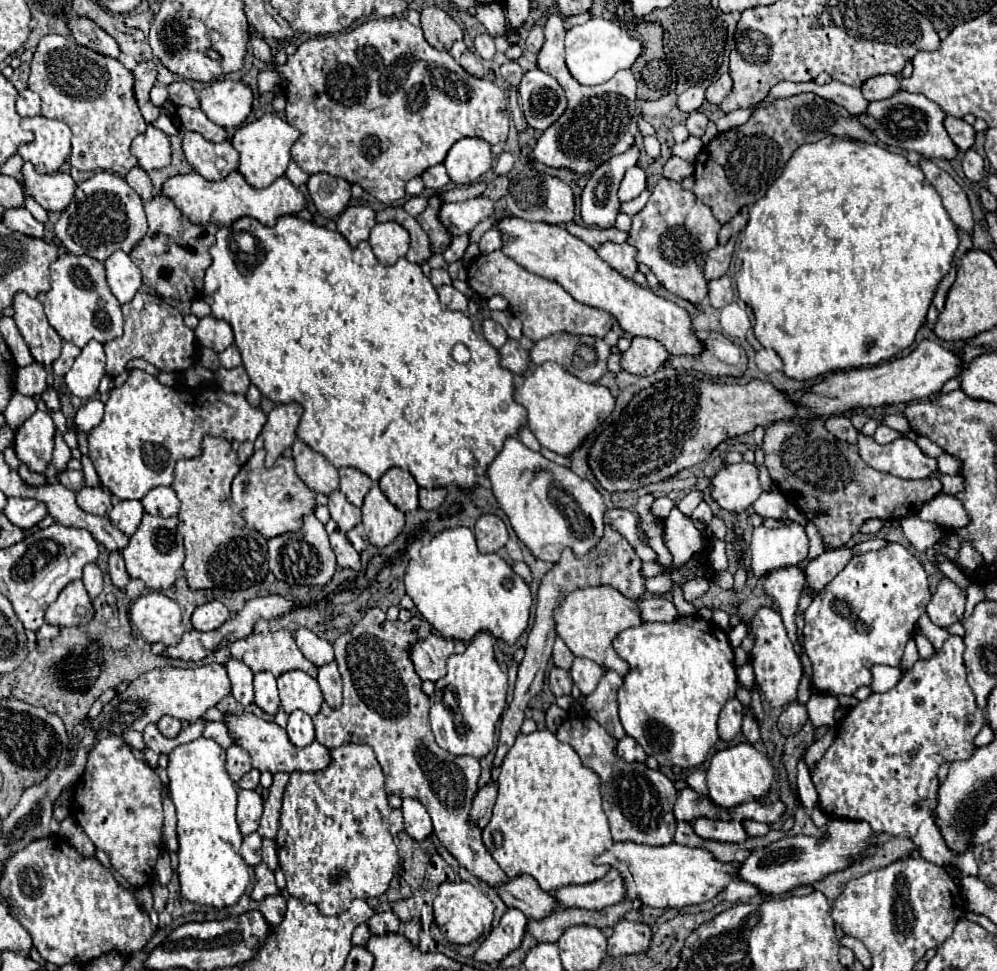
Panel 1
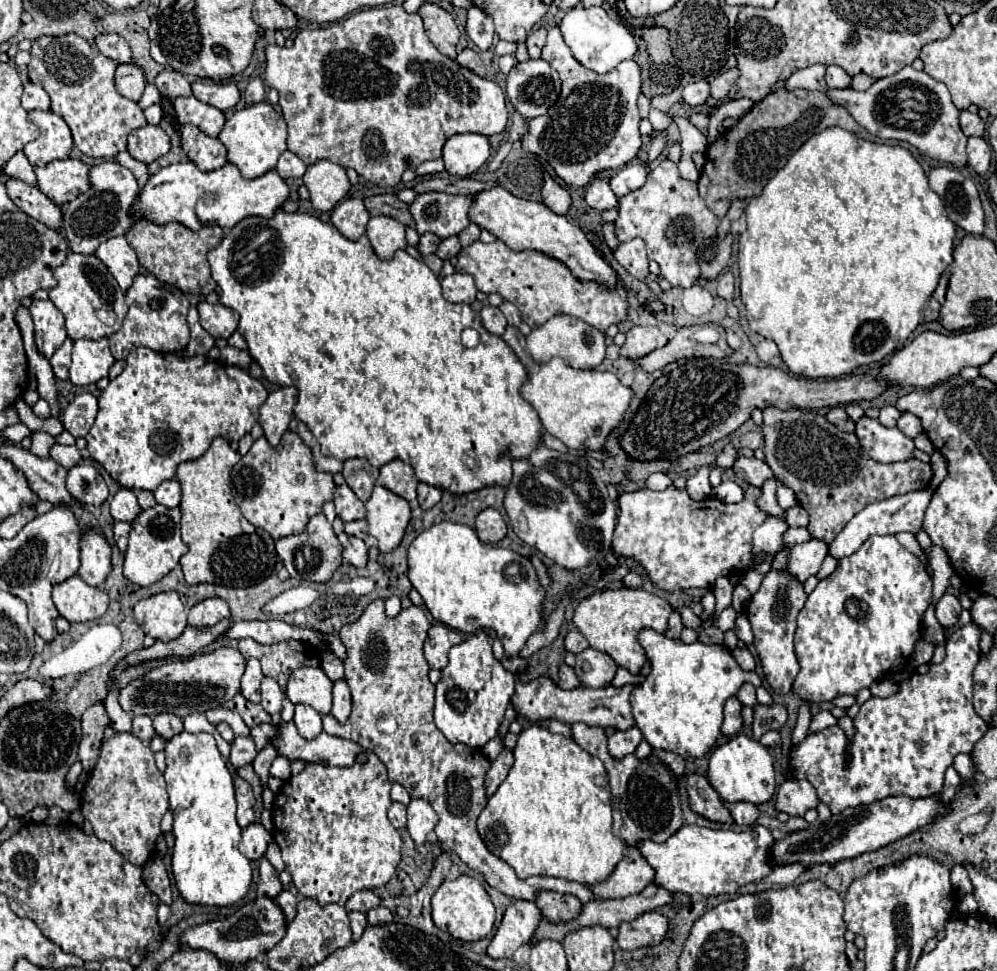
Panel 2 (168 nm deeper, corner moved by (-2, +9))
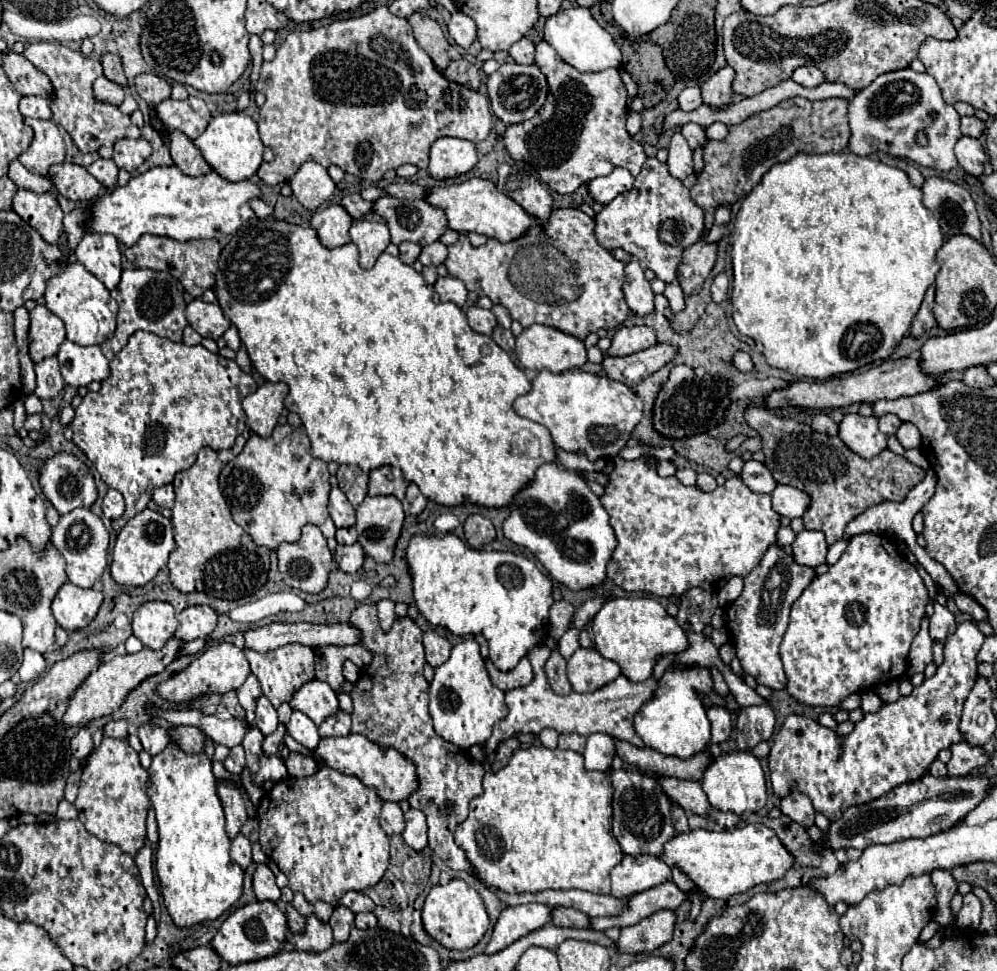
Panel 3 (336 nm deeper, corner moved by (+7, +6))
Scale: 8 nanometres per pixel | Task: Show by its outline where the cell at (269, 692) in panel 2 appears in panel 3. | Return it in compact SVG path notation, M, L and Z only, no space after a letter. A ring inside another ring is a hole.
M261 697L259 701L257 701L257 709L255 709L255 725L259 727L259 731L263 733L263 735L271 735L275 729L277 729L277 725L279 725L279 721L277 721L277 711L275 711L275 707L271 705L271 701L267 699L267 697Z

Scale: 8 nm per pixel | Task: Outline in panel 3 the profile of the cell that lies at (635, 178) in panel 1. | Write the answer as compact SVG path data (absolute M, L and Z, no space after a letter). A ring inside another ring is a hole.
M617 167L613 173L609 173L605 177L597 177L593 181L589 181L589 185L587 185L593 201L597 201L601 205L611 203L619 193L625 193L631 187L633 187L633 175L623 167Z

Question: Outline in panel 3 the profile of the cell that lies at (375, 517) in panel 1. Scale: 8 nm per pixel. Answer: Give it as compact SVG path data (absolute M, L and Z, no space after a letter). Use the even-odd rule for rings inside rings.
M367 497L357 509L355 525L363 551L377 563L391 563L403 519L403 505L397 497Z

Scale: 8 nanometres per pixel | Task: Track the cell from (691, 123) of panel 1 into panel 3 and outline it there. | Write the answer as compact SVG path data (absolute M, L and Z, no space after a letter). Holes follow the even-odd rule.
M687 123L687 125L683 125L683 127L681 127L681 133L683 133L683 137L687 139L687 143L689 143L691 149L705 147L705 143L707 143L707 137L705 137L703 127L697 125L697 123Z

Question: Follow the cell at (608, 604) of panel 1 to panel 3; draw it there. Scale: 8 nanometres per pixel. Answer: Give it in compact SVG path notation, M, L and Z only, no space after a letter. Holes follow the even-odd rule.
M651 597L637 599L609 599L601 607L601 611L593 617L585 627L597 645L597 651L621 665L621 671L631 681L645 681L651 677L653 667L659 657L675 655L689 647L685 631L677 625L677 621Z

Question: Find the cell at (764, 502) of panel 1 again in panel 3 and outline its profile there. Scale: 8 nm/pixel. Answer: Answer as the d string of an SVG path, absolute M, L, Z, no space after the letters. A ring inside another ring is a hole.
M777 485L771 493L773 497L773 509L781 517L803 517L805 509L809 507L809 495L801 493L801 489L793 489L791 485Z

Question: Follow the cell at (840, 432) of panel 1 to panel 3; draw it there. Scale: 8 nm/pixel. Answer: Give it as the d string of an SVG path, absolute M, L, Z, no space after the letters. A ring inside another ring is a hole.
M817 413L813 417L813 423L811 423L811 429L817 431L817 433L827 433L827 435L837 435L837 425L829 419L829 415L825 413Z

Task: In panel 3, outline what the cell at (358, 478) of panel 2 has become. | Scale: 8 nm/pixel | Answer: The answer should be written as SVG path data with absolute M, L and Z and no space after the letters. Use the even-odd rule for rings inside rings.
M341 465L337 471L339 489L347 495L349 503L357 509L367 497L367 473L363 473L357 465Z

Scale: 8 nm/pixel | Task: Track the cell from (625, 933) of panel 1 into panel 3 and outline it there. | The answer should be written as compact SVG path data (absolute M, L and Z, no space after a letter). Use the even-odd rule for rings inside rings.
M657 911L633 927L623 927L617 947L621 953L651 953L673 937L675 911Z

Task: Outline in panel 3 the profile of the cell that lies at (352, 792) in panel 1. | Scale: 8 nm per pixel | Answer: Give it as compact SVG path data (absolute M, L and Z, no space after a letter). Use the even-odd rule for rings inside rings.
M321 767L315 775L303 779L287 777L275 783L273 789L261 797L257 807L261 849L289 877L289 887L293 891L301 891L311 903L325 901L335 907L347 891L373 887L387 871L389 837L379 825L381 805L375 789L363 785L355 775L345 775L331 767Z

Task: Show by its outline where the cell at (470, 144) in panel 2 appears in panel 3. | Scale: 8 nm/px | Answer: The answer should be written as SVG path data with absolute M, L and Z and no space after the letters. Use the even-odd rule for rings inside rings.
M441 137L431 145L431 161L429 173L435 179L449 179L459 177L471 171L477 163L475 143L455 137Z

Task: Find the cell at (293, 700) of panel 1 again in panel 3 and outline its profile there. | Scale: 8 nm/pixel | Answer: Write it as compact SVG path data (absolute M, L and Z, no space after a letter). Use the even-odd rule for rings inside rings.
M323 681L305 683L289 701L289 705L301 713L305 713L315 725L321 725L327 717L339 711L337 693Z

